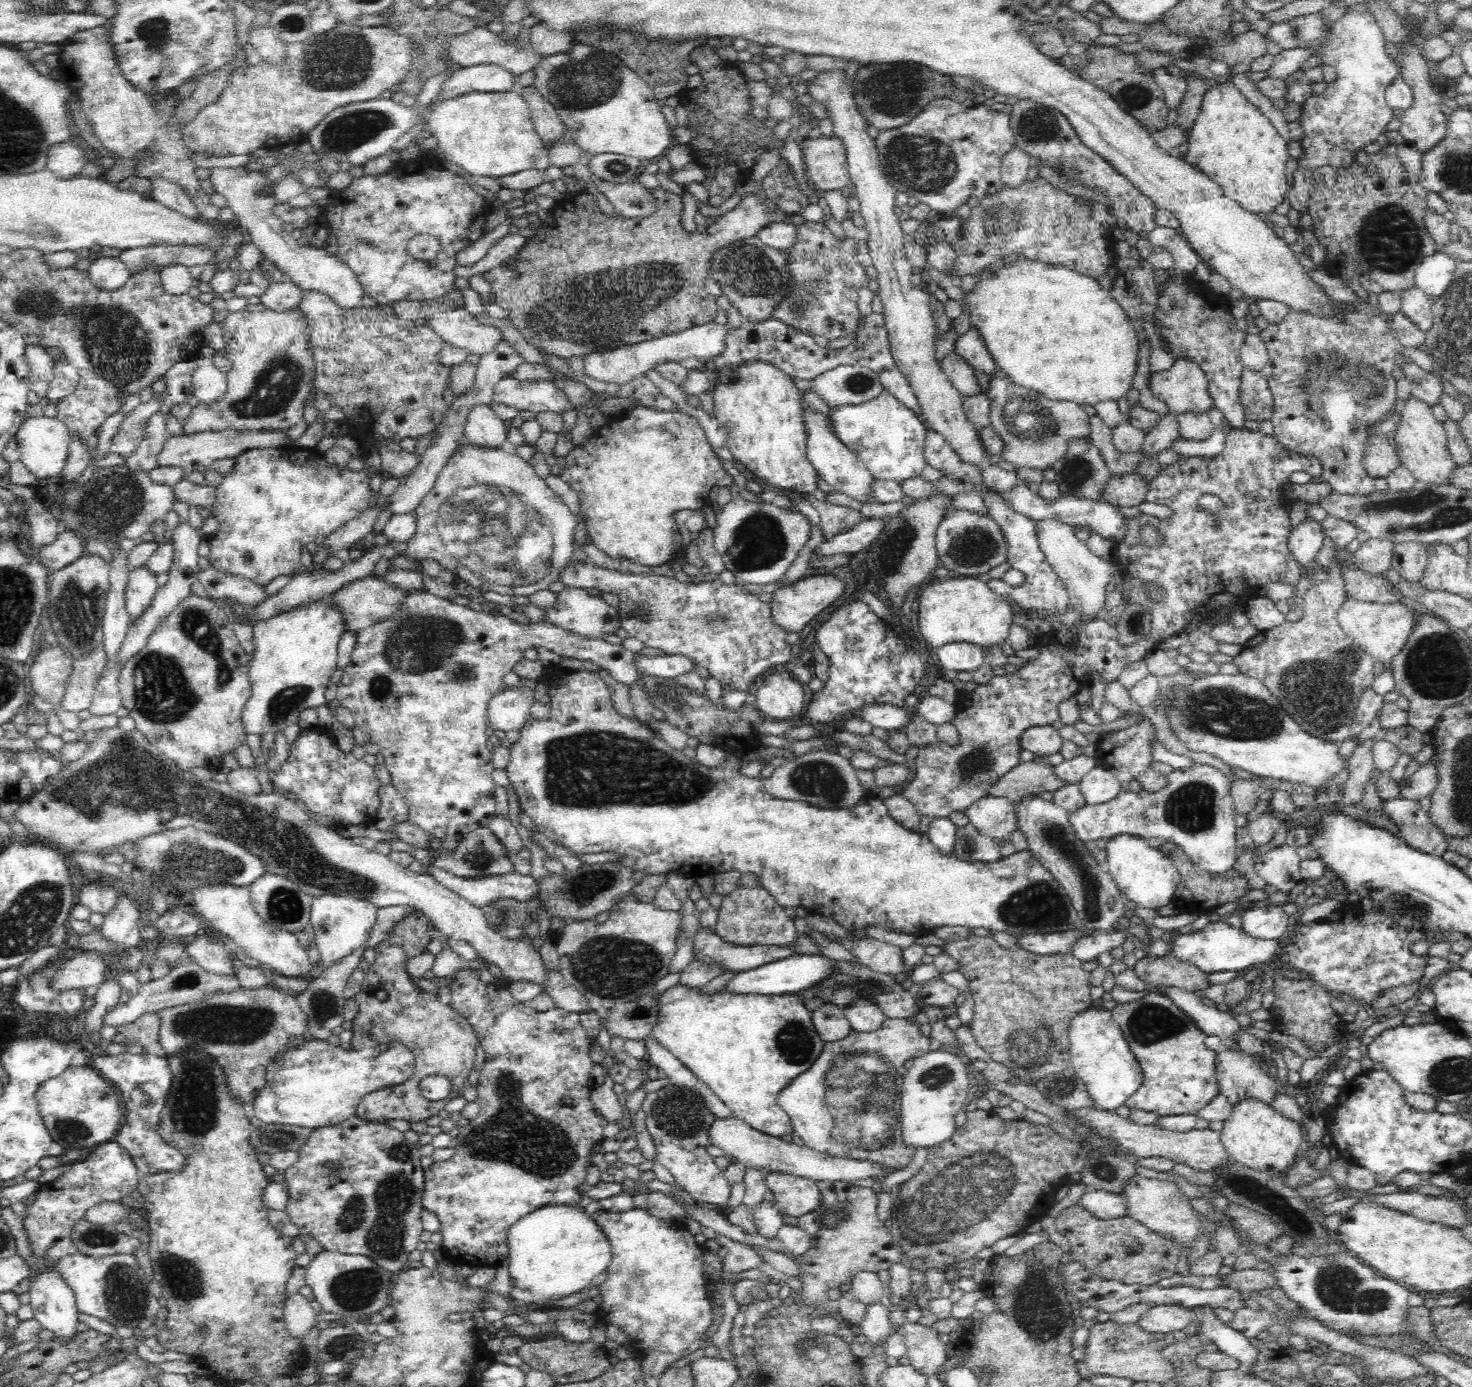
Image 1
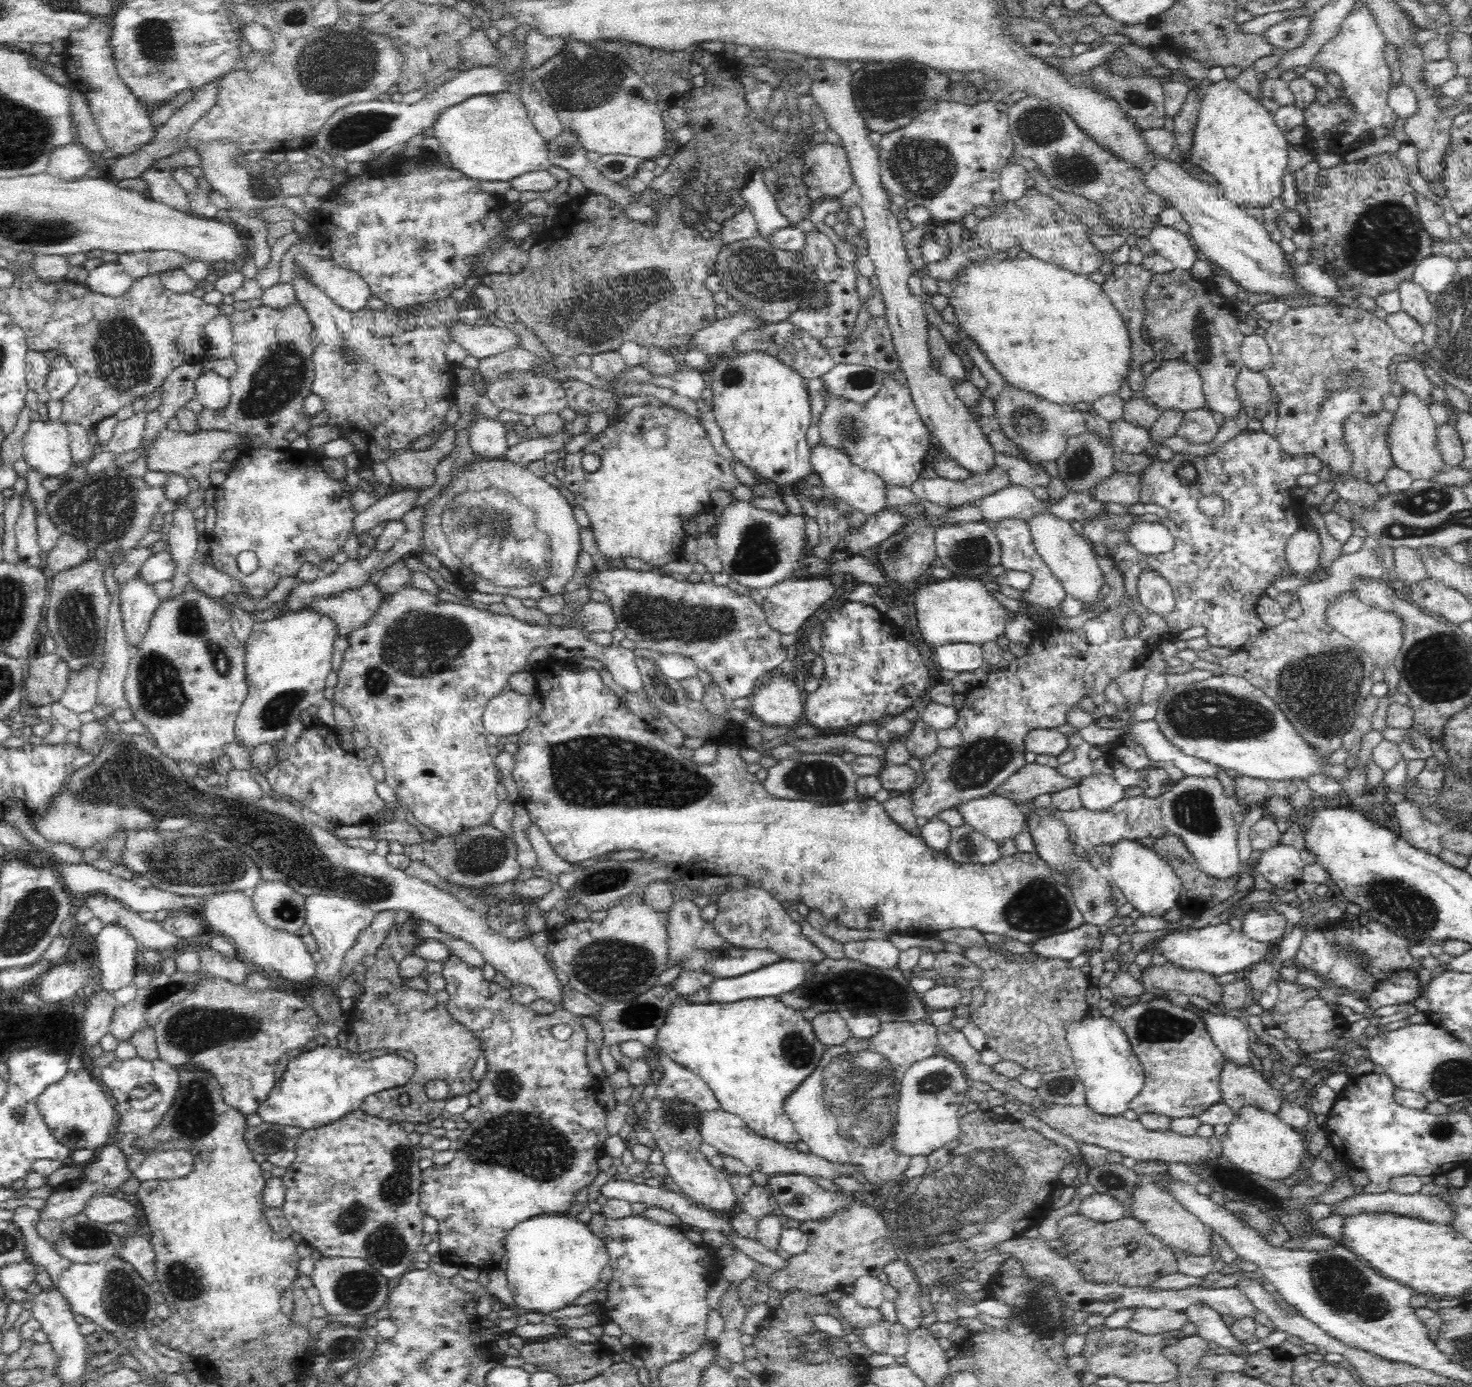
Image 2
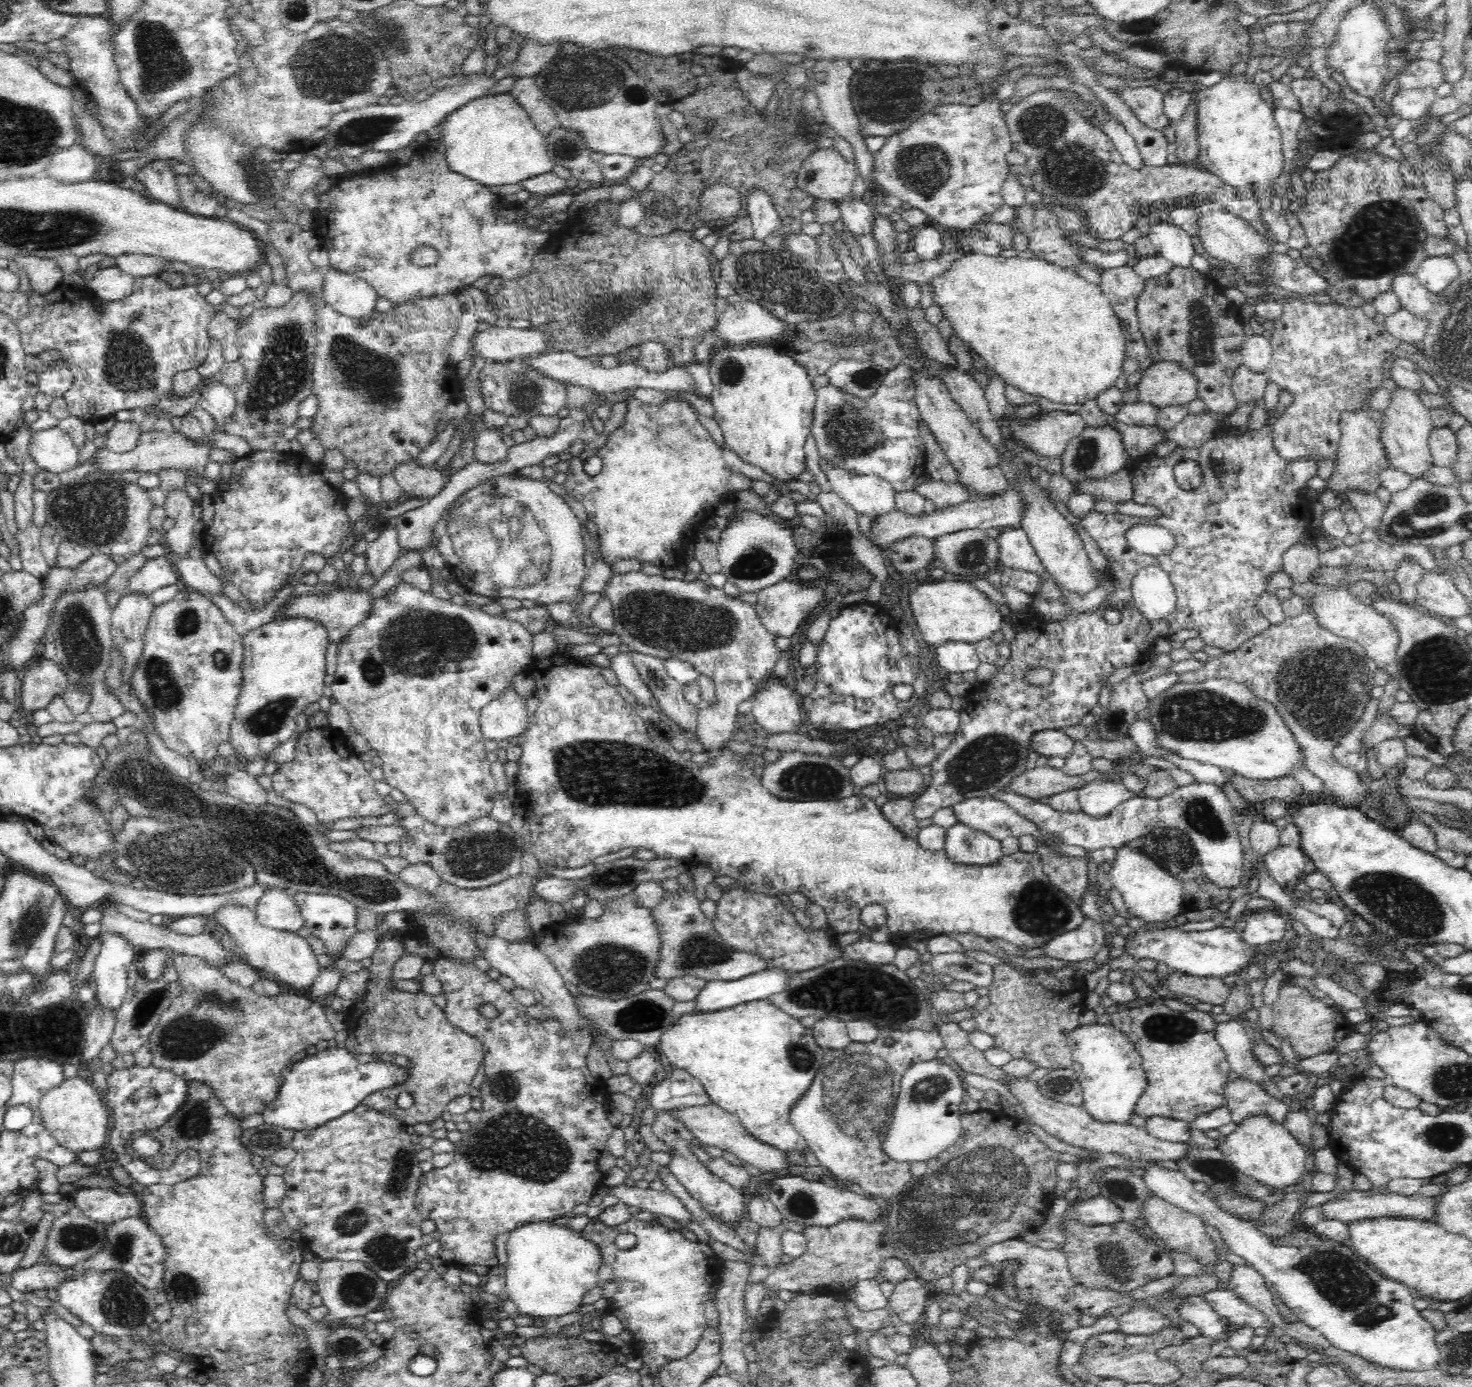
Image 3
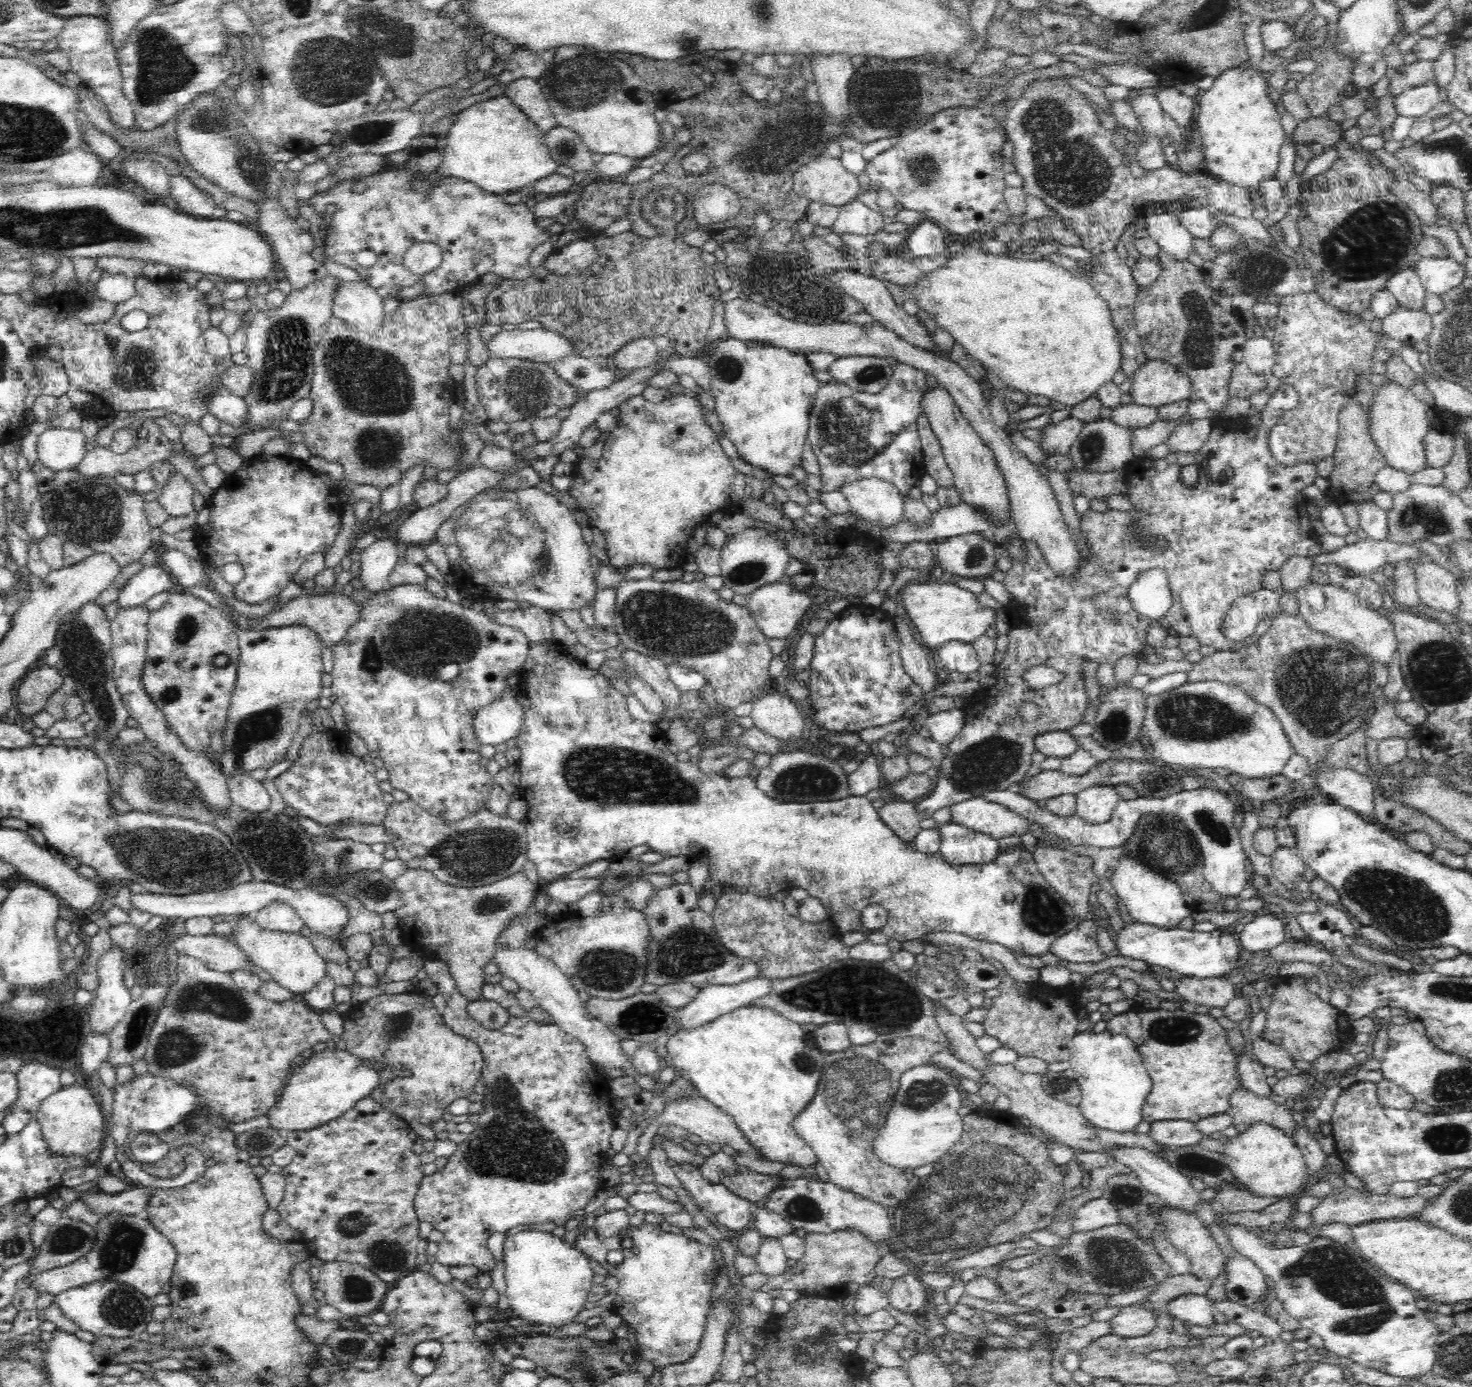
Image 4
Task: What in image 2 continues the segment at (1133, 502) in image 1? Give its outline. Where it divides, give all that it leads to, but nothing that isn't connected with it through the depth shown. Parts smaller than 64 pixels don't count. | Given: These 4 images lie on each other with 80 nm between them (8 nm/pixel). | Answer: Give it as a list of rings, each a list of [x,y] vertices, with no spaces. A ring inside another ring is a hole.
[[[1115,472],[1089,488],[1089,493],[1098,502],[1116,502],[1130,506],[1139,502],[1139,475],[1134,473]]]

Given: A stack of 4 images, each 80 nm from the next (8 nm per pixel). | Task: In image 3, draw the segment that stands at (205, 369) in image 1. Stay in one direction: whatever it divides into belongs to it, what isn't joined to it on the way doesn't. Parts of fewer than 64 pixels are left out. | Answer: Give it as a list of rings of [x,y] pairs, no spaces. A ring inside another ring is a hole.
[[[208,382],[200,388],[200,405],[213,417],[217,428],[231,422],[236,413],[235,392],[217,382]]]

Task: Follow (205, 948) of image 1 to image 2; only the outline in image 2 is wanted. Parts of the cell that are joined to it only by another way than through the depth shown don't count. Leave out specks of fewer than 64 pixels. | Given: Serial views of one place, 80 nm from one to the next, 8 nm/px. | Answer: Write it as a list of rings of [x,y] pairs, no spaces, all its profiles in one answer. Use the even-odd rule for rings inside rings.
[[[212,948],[202,950],[202,952],[194,950],[194,952],[198,952],[200,959],[202,959],[202,966],[206,967],[214,976],[239,985],[244,985],[244,982],[248,980],[248,974],[253,970],[251,966],[241,965],[234,957],[227,958],[226,955]]]

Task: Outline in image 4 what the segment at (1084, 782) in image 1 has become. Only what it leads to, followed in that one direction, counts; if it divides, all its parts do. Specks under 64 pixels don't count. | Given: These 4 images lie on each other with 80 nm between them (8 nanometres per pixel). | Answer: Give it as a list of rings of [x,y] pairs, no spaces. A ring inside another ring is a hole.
[[[1094,786],[1094,788],[1084,790],[1076,795],[1076,816],[1085,822],[1088,826],[1100,826],[1106,824],[1112,818],[1114,807],[1118,801],[1125,795],[1130,795],[1125,790],[1116,788],[1114,786]]]

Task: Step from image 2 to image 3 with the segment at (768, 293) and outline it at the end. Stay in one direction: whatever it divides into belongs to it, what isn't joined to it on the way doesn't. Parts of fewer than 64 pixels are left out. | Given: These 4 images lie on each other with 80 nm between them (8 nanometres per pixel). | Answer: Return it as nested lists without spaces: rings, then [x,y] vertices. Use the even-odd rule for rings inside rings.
[[[754,238],[730,242],[728,255],[720,261],[721,276],[730,281],[742,300],[755,302],[770,313],[793,325],[814,320],[838,318],[848,307],[846,295],[840,284],[818,276],[818,271],[808,266],[800,256],[790,251],[769,250],[764,242]]]

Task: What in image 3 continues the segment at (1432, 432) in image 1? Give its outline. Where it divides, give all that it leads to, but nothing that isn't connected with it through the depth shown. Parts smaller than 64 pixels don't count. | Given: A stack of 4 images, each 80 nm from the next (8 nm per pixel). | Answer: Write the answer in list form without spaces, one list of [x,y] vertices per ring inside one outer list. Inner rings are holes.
[[[1397,387],[1390,394],[1392,396],[1386,408],[1381,410],[1379,441],[1390,467],[1409,474],[1413,479],[1418,479],[1433,465],[1428,446],[1428,435],[1434,428],[1430,420],[1430,409],[1423,404],[1418,392]]]

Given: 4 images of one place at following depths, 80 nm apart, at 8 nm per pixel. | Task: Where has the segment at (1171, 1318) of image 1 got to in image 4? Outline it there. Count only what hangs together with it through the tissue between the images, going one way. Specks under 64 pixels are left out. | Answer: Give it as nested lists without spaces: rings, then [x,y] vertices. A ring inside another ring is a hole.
[[[1131,1305],[1120,1309],[1120,1312],[1109,1320],[1110,1332],[1124,1338],[1148,1334],[1155,1325],[1156,1313]]]

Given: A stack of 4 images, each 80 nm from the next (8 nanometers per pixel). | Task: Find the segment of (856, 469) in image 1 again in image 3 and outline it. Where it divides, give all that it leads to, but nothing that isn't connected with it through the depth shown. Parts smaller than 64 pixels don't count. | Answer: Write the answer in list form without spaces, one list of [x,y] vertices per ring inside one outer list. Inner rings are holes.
[[[820,460],[832,490],[840,495],[859,515],[878,518],[896,512],[894,487],[878,476],[853,476],[839,468],[831,468]]]

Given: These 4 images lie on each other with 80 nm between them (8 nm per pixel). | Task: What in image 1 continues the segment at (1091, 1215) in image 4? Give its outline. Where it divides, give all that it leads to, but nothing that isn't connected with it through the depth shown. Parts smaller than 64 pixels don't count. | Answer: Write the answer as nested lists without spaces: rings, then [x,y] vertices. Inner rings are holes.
[[[1104,1190],[1084,1191],[1077,1204],[1088,1214],[1101,1220],[1121,1218],[1127,1215],[1128,1211],[1127,1199],[1124,1196]]]

